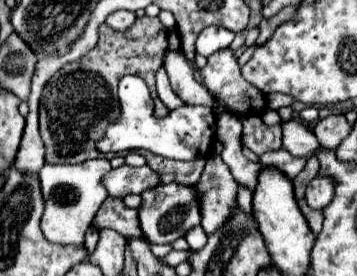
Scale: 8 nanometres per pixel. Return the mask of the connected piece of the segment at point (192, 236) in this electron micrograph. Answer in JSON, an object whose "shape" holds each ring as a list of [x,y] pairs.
{"shape":[[[201,225],[192,228],[184,237],[190,249],[195,251],[202,249],[207,243],[207,235]]]}

